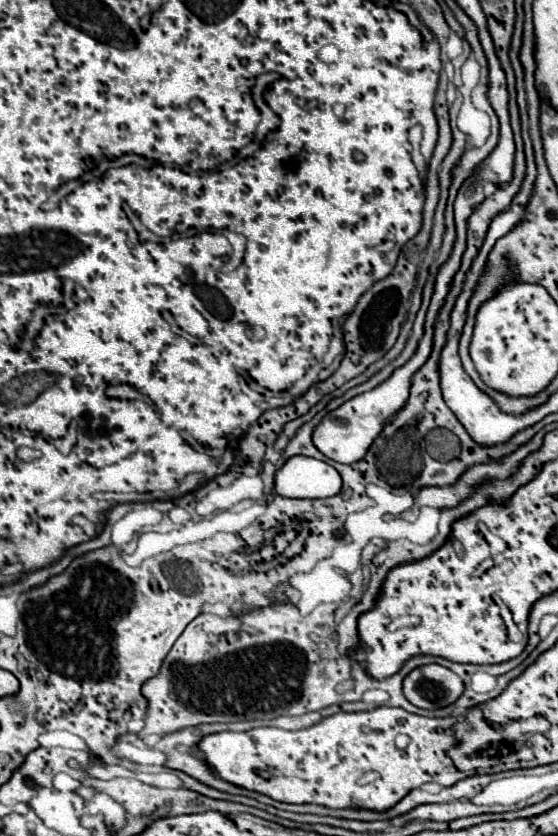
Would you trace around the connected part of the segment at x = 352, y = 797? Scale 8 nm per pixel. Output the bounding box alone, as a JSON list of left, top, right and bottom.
[200,706,492,812]

